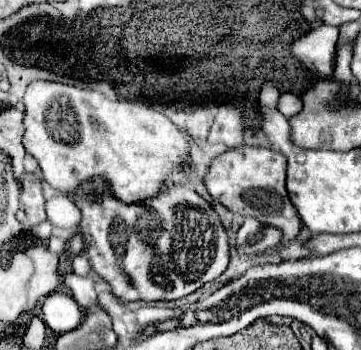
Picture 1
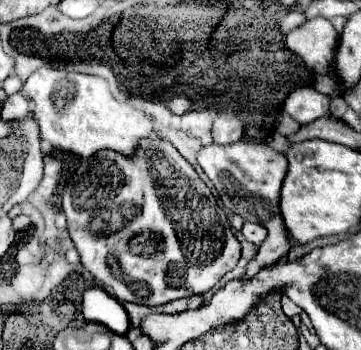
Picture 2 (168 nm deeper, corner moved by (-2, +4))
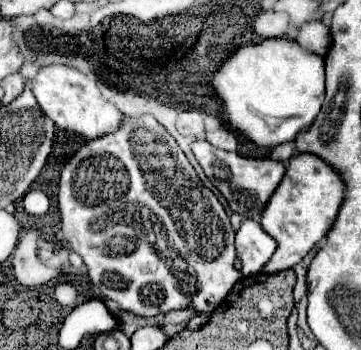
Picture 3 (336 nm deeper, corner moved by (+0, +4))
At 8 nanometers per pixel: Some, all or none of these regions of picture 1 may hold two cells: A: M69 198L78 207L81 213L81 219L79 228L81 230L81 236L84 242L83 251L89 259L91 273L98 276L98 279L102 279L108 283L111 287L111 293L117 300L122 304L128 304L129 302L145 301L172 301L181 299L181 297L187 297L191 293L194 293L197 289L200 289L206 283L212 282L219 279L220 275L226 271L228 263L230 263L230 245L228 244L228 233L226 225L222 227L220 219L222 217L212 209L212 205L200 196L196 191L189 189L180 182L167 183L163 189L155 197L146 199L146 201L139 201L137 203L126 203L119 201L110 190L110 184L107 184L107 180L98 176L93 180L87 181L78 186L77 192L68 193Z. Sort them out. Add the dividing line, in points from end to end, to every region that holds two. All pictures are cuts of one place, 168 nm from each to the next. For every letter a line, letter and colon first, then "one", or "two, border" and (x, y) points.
A: one

